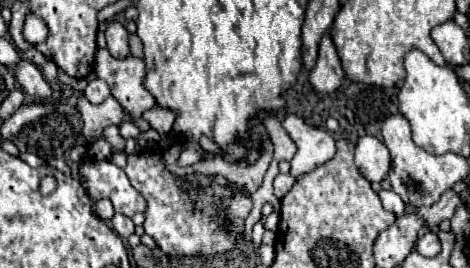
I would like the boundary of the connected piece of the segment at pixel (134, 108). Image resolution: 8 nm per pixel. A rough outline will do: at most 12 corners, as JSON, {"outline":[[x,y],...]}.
{"outline":[[95,52],[93,70],[131,116],[155,106],[143,58]]}

